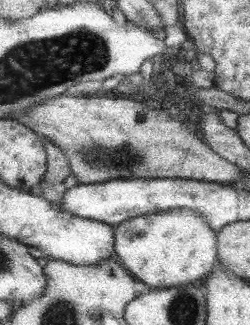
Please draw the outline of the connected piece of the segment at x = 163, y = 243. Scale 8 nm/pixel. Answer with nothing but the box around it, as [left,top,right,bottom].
[115,209,219,287]

